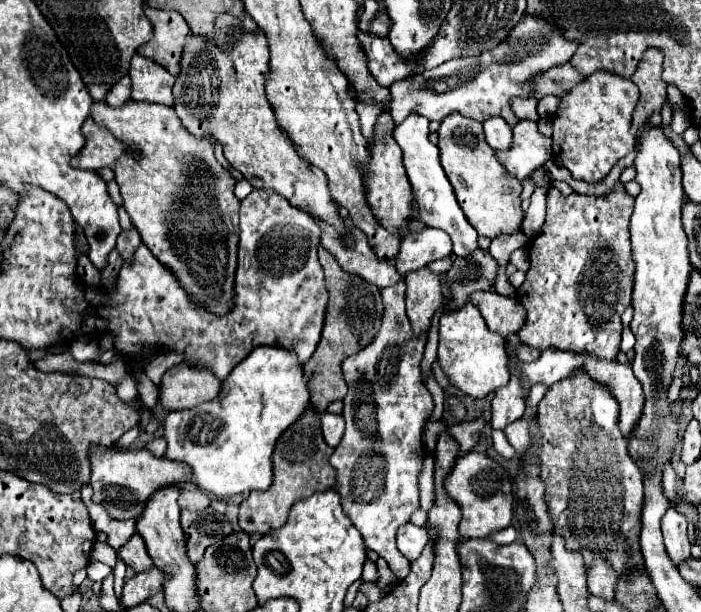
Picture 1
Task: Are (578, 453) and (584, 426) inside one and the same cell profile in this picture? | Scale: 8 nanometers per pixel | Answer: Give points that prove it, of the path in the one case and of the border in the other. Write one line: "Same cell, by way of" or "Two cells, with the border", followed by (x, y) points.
Same cell, by way of (591, 440)

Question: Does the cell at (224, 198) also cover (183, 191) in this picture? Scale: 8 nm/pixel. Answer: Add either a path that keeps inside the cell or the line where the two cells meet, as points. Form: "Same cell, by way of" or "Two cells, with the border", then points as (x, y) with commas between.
Same cell, by way of (204, 190)

